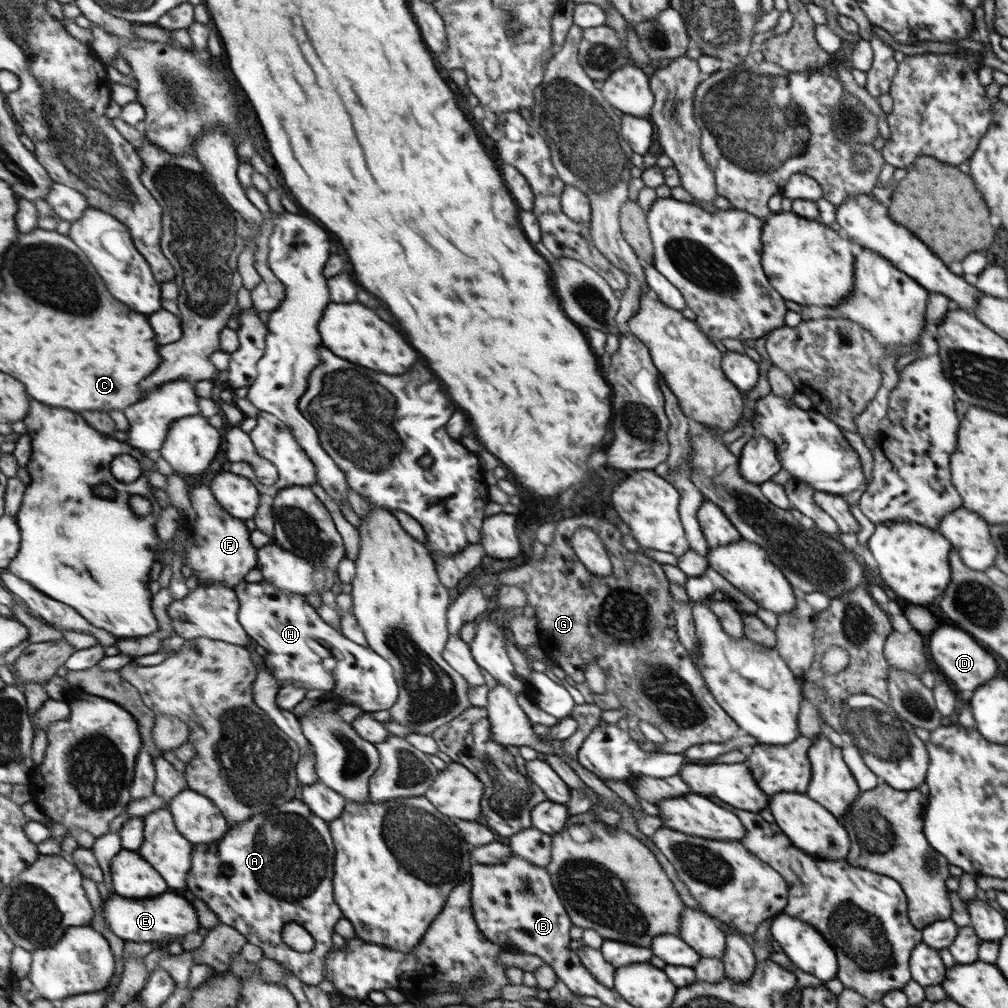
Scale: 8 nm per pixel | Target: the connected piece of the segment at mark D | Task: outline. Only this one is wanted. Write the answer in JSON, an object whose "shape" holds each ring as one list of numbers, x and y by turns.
{"shape":[[941,626,937,630,933,630,933,634,929,636,929,654,931,654,931,660,941,666,941,674,945,678,951,680,951,684,957,688,957,690,975,690,977,686,985,684,987,680,993,678,993,674,997,672,995,668,995,662,993,658,981,648,975,644,975,640,959,630,959,628,951,628,951,626]]}

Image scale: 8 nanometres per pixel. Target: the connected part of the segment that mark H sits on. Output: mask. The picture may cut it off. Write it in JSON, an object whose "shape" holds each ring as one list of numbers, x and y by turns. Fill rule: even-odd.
{"shape":[[265,580,255,583,245,581,236,586,235,590,240,600,240,623,248,635,265,648,268,654,264,659,265,664,272,668,273,674,280,680,280,688,293,685,306,691,331,690,337,696,347,698,349,702,357,702,358,707,365,713,388,710,396,702,399,685,392,672,392,665,369,647,359,646,340,630,333,628,330,622,325,622,317,608,313,608,305,600,305,595,277,588,277,585]]}

